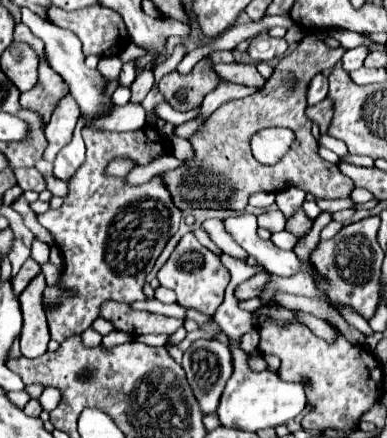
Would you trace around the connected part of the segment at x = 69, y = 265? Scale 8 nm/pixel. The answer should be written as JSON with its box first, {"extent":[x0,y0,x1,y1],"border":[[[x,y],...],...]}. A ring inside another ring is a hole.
{"extent":[39,125,181,343],"border":[[[147,125],[137,131],[122,133],[85,129],[83,139],[87,145],[87,159],[69,179],[69,193],[65,197],[65,203],[55,211],[47,211],[39,215],[39,223],[53,235],[55,245],[63,253],[63,259],[65,259],[65,269],[61,277],[63,285],[69,287],[71,291],[77,289],[79,293],[75,299],[69,299],[57,287],[45,289],[45,301],[49,303],[59,301],[59,307],[55,311],[47,311],[51,339],[59,343],[63,343],[73,335],[83,333],[99,317],[99,305],[107,299],[121,301],[121,303],[145,301],[145,295],[141,291],[145,283],[145,275],[153,269],[155,259],[159,257],[165,243],[171,239],[171,235],[177,233],[179,221],[181,221],[181,211],[173,205],[171,193],[161,175],[155,175],[149,183],[143,183],[143,185],[129,185],[125,177],[111,177],[105,173],[107,165],[117,157],[129,159],[135,165],[149,165],[155,157],[169,155],[171,143],[165,137],[161,137],[161,133],[155,127]]]}

